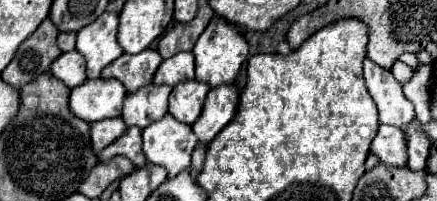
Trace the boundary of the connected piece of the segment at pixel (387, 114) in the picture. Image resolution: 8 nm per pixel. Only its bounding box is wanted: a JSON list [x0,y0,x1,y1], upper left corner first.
[364,58,414,128]

